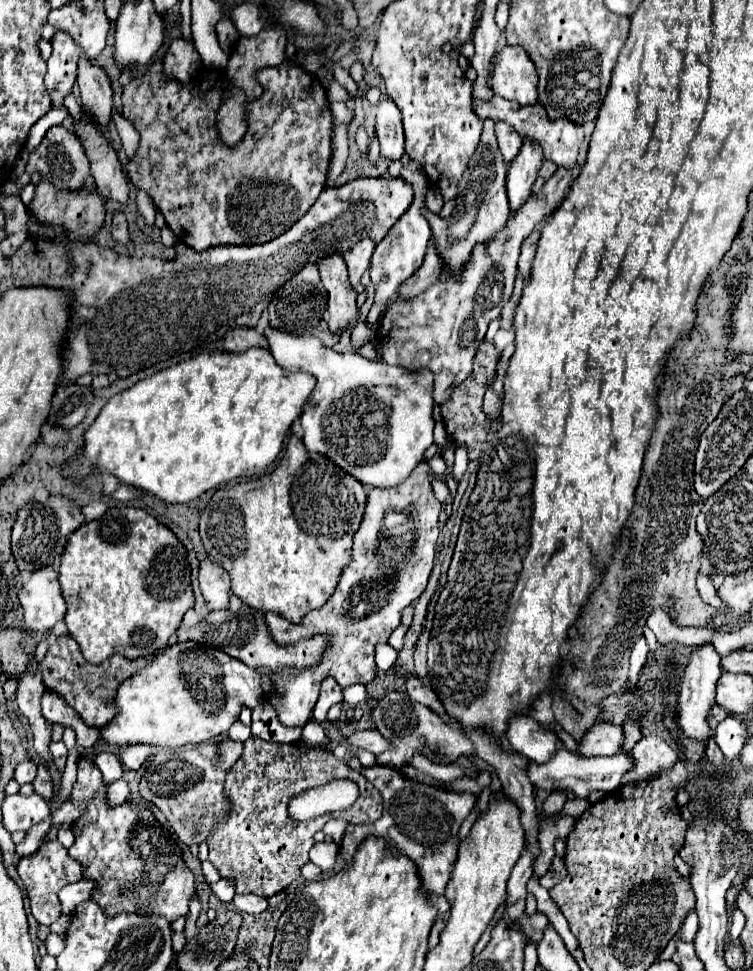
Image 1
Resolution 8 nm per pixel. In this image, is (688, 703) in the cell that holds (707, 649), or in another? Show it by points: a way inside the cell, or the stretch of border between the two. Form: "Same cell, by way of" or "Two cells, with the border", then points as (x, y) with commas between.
Same cell, by way of (699, 706)

